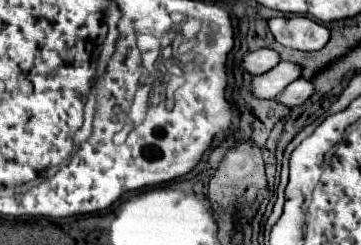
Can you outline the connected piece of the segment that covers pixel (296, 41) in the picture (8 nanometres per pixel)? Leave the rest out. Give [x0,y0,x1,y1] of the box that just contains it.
[268,16,330,50]

